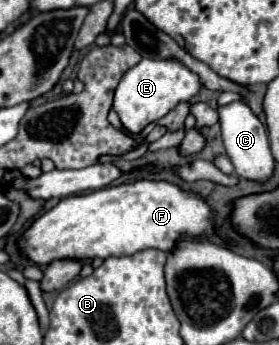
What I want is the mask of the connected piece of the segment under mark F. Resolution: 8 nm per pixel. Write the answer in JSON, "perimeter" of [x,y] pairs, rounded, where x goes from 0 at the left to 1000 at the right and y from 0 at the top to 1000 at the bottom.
{"perimeter":[[[498,519],[484,530],[398,536],[312,565],[219,577],[111,652],[68,710],[133,768],[176,768],[197,751],[441,745],[513,722],[613,728],[656,675],[685,687],[756,681],[756,629],[749,594],[706,559],[649,554],[599,525]]]}

